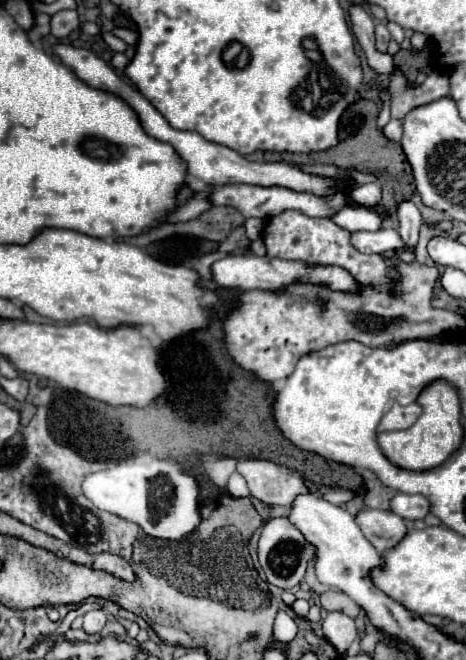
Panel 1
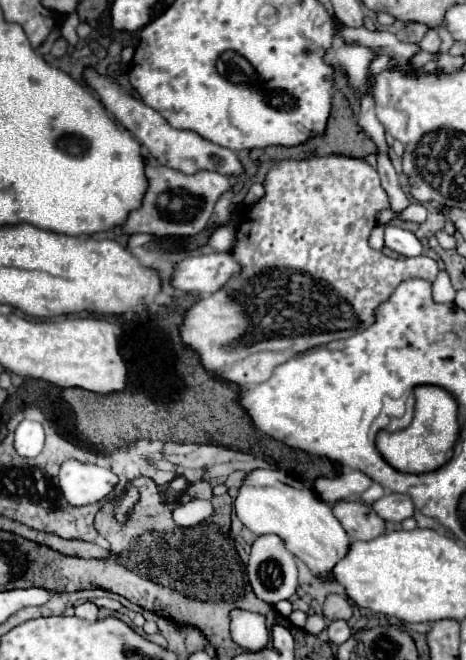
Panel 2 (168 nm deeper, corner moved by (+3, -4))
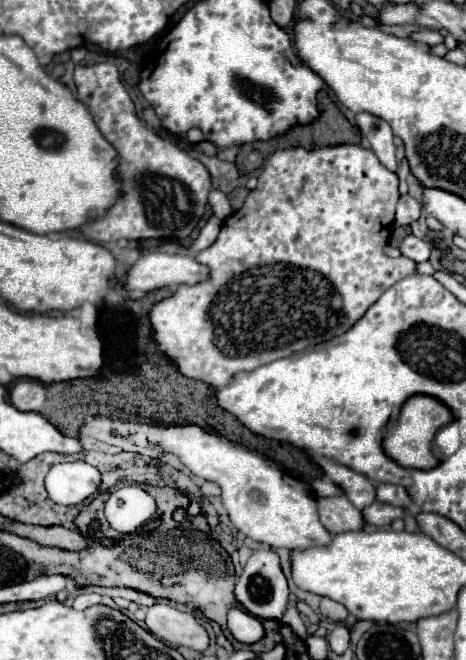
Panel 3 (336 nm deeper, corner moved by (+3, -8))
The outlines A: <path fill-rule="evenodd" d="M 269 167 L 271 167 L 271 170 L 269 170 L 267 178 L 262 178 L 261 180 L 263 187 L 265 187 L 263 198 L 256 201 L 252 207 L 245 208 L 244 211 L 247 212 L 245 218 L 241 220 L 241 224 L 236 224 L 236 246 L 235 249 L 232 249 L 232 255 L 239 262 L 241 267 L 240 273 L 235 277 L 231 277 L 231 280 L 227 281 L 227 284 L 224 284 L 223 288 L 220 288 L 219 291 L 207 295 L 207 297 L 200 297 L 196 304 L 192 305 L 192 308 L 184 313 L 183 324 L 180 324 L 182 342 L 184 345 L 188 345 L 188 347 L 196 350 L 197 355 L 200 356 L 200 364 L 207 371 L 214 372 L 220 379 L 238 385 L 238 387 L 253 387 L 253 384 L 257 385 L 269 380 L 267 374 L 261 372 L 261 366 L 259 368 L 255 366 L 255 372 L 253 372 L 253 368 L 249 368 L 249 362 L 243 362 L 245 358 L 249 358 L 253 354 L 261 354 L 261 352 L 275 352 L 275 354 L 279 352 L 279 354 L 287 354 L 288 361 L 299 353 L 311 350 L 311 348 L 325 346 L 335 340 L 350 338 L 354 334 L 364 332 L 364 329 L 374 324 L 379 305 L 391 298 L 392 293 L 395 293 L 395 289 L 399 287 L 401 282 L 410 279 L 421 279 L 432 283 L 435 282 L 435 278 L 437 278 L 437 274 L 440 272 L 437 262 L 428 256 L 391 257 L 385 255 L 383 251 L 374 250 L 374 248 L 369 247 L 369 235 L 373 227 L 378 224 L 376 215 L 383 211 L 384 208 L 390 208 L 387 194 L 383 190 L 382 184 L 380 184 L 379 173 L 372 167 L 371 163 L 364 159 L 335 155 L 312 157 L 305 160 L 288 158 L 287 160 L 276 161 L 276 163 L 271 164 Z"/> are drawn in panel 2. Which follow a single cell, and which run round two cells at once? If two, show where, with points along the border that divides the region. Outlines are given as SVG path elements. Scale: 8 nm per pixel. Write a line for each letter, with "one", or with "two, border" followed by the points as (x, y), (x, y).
A: one

